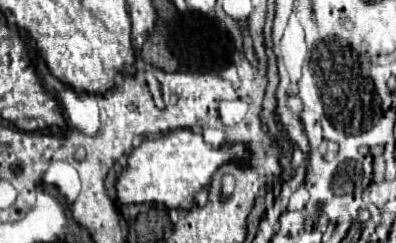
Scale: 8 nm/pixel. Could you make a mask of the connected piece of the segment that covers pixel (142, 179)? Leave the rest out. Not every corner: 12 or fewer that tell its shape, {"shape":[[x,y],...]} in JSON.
{"shape":[[181,128],[143,140],[117,176],[119,204],[191,208],[243,144]]}

